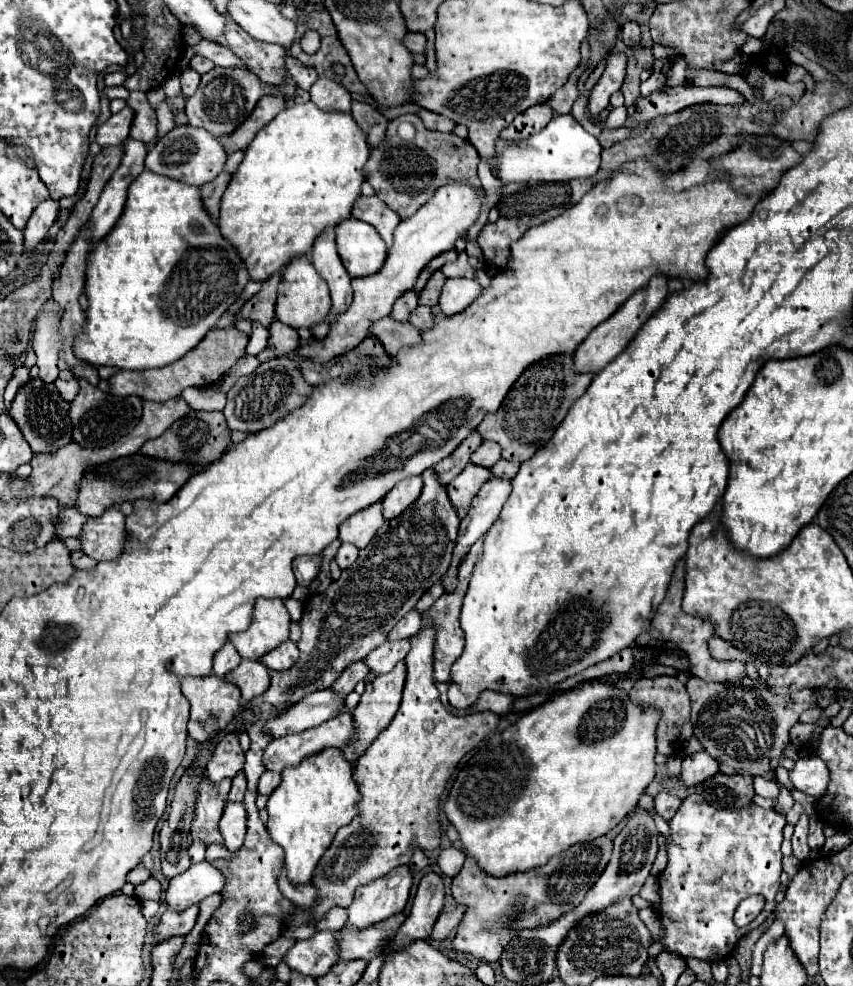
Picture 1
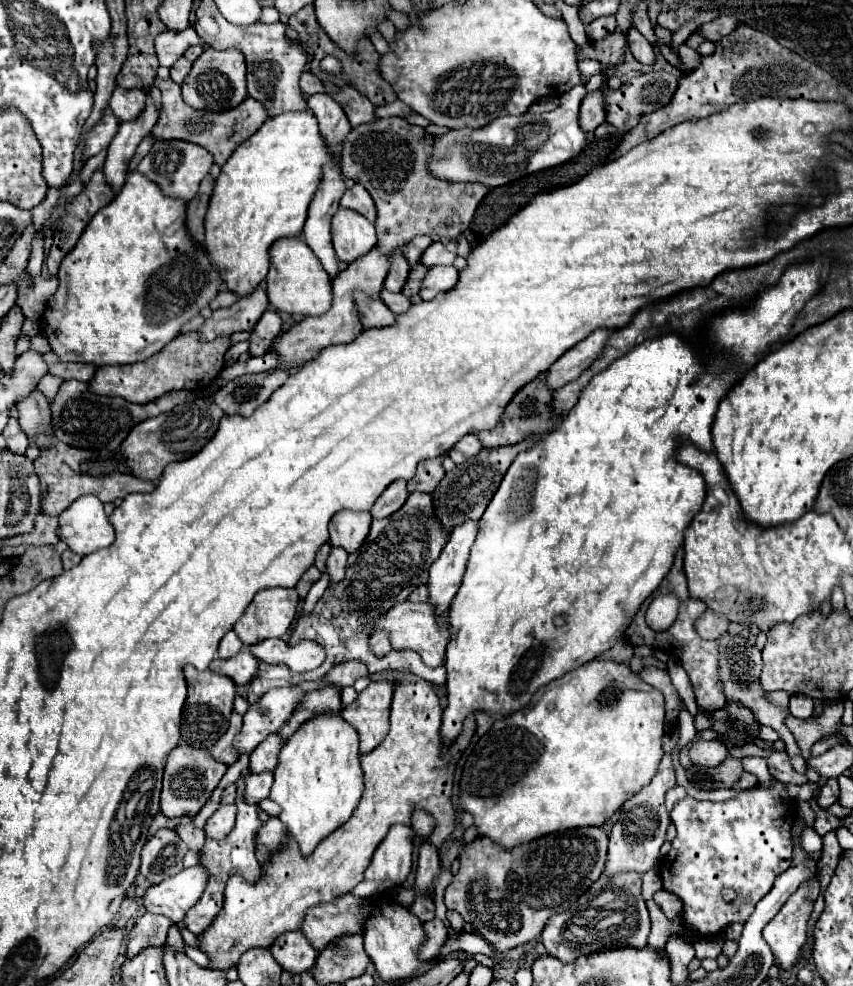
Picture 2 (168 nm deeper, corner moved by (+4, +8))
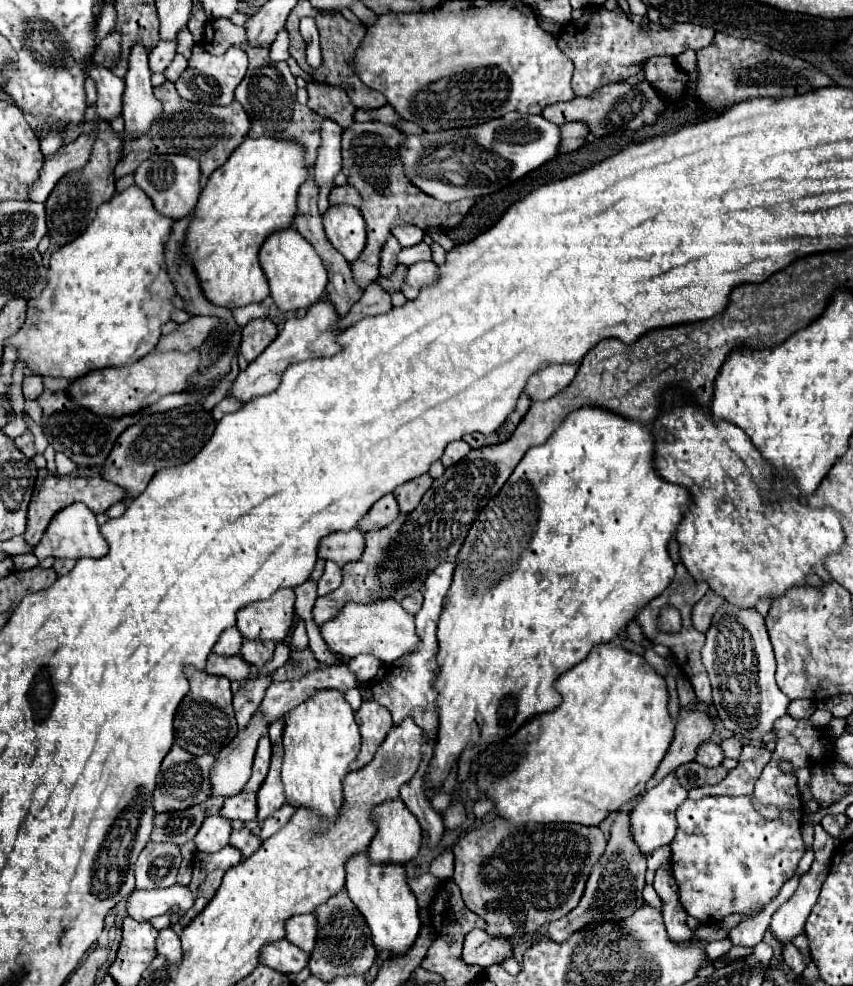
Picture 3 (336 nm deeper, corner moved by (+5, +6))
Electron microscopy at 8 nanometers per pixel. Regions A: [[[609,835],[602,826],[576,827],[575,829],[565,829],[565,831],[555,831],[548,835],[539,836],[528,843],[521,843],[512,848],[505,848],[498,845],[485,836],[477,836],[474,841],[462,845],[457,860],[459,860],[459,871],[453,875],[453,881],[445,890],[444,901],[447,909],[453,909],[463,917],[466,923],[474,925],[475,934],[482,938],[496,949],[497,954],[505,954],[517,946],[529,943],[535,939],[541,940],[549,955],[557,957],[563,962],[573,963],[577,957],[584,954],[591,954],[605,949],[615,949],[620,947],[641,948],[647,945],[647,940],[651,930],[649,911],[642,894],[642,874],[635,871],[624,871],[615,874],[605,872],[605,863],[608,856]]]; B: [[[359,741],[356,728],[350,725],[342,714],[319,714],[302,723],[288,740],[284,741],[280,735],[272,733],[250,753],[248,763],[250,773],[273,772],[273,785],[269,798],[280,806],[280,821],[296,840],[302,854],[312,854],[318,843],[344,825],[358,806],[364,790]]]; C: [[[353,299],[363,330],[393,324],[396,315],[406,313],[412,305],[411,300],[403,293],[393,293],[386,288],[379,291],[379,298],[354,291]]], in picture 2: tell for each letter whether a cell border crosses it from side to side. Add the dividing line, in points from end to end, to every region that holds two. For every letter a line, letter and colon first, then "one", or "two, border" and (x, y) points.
A: two, border (604, 872), (571, 907), (554, 914), (545, 923), (540, 938)
B: two, border (284, 741), (278, 751), (273, 771)
C: two, border (378, 298), (387, 306), (396, 314)

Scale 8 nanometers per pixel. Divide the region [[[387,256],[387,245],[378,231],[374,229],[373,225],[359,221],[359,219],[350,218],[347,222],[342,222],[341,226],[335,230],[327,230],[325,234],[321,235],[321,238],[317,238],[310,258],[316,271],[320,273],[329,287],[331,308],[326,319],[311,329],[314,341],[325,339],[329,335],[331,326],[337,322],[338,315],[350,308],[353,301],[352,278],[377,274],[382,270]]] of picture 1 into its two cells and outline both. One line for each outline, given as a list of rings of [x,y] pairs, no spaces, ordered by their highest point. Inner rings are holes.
[[[355,218],[335,228],[335,245],[351,278],[377,274],[388,256],[387,245],[374,226]]]
[[[327,230],[314,242],[310,254],[312,264],[329,287],[331,308],[326,319],[311,329],[313,340],[325,339],[337,317],[350,308],[353,301],[352,278],[344,268],[335,245],[335,230]]]

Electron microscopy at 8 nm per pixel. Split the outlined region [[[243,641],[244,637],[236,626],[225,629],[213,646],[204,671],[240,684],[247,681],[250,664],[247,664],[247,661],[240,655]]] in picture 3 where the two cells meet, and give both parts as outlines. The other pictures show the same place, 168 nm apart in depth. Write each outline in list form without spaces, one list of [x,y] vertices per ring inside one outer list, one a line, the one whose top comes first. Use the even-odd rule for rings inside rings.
[[[234,627],[225,629],[220,635],[217,643],[213,646],[212,652],[222,656],[233,656],[240,654],[241,646],[243,646],[244,637],[241,632]]]
[[[212,652],[206,661],[206,671],[211,675],[226,677],[230,681],[237,681],[243,684],[247,681],[250,664],[240,654],[233,656],[222,656]]]

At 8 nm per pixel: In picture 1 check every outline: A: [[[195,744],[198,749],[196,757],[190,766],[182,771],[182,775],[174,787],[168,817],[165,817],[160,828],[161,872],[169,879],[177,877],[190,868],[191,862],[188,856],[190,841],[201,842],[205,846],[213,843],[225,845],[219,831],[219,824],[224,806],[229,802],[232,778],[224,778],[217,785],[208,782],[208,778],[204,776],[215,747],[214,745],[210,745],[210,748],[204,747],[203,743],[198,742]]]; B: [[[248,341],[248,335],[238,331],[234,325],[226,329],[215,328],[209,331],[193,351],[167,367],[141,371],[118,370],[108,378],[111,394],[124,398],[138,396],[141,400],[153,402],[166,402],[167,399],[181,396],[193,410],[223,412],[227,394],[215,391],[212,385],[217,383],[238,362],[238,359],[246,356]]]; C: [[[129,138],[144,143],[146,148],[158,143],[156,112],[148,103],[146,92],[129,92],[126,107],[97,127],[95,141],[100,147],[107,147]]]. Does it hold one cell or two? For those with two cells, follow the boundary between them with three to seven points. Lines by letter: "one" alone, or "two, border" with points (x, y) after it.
A: two, border (204, 777), (197, 789), (197, 799), (194, 804), (193, 818), (188, 833), (190, 840)
B: two, border (211, 386), (187, 386), (180, 393), (181, 395)
C: two, border (126, 104), (132, 107), (134, 113), (129, 137)

